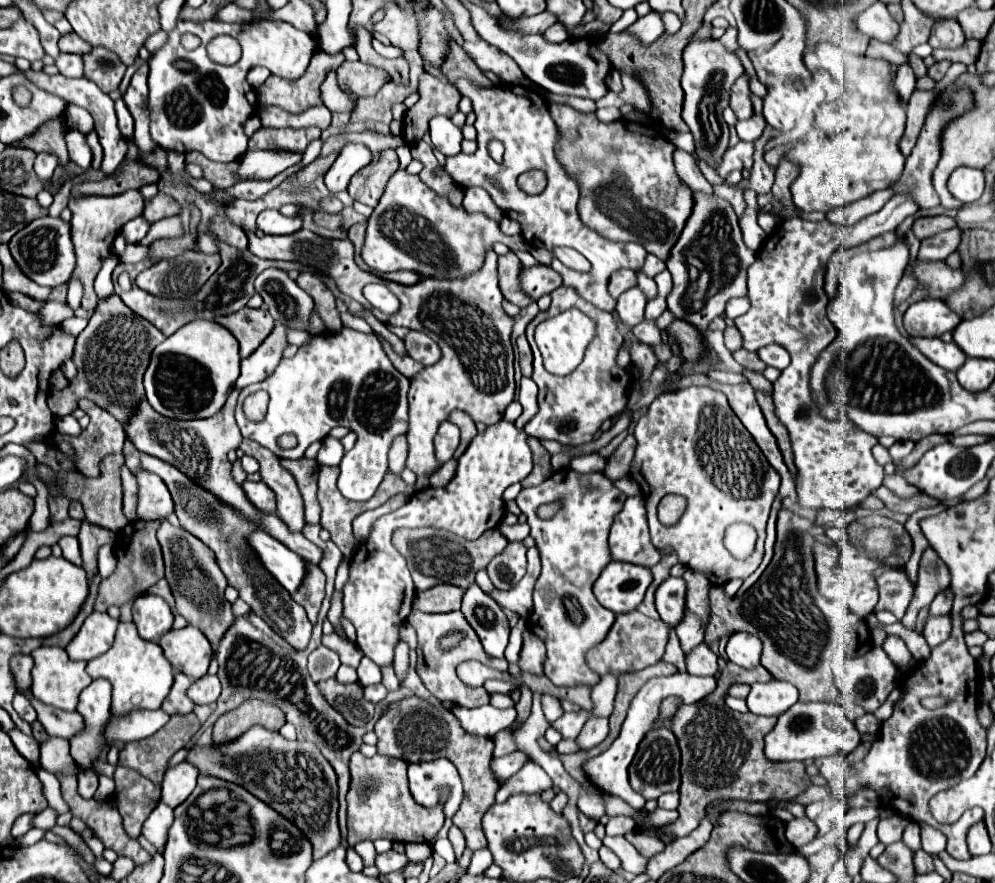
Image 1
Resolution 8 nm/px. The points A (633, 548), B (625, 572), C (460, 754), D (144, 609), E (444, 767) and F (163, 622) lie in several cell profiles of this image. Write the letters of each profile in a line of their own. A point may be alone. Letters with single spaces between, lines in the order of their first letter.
A
B
C
D F
E

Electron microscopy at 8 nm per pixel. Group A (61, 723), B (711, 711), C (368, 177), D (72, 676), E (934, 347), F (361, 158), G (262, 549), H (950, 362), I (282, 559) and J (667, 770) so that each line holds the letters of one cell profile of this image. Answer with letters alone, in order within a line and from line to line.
A
B
C
D
E H
F
G I
J

